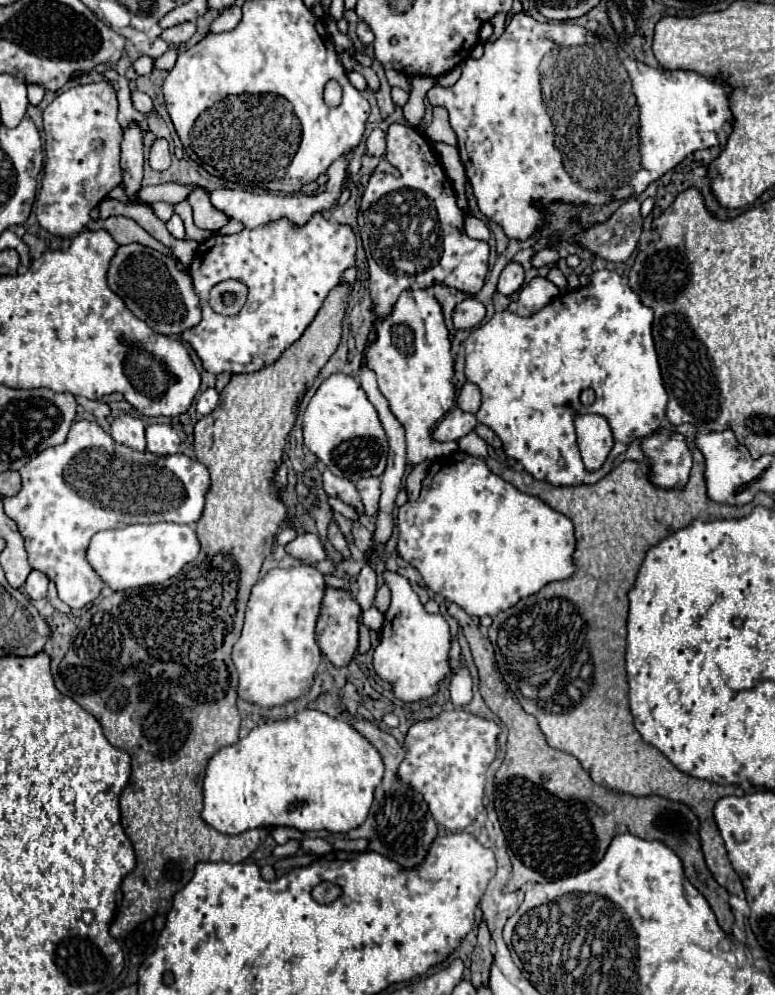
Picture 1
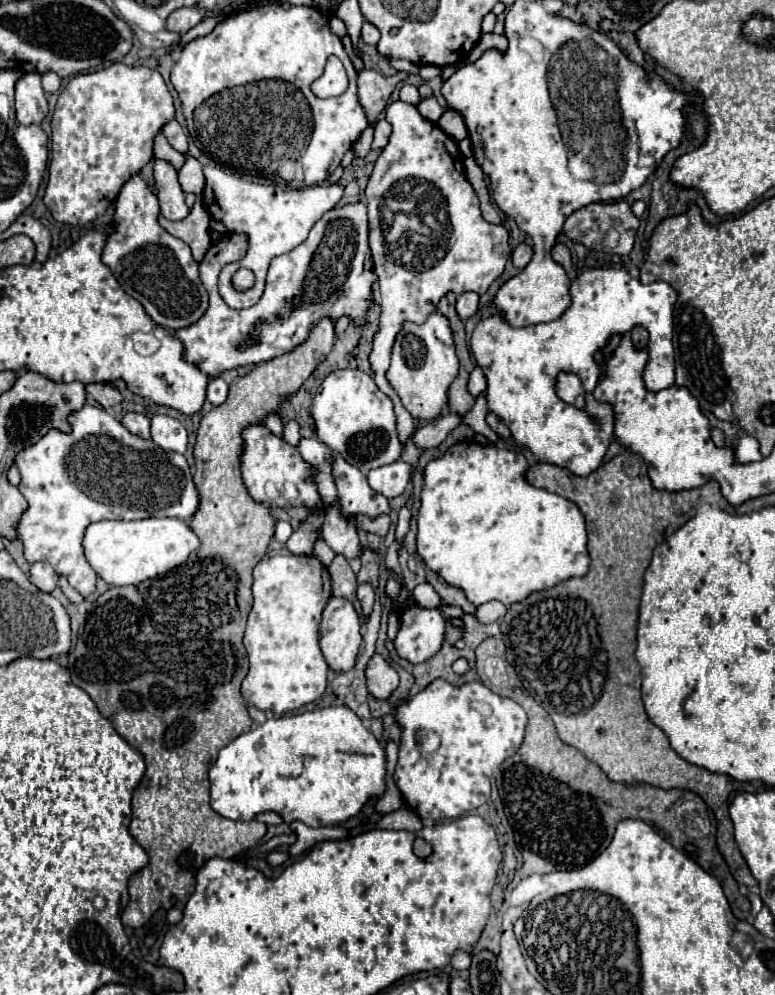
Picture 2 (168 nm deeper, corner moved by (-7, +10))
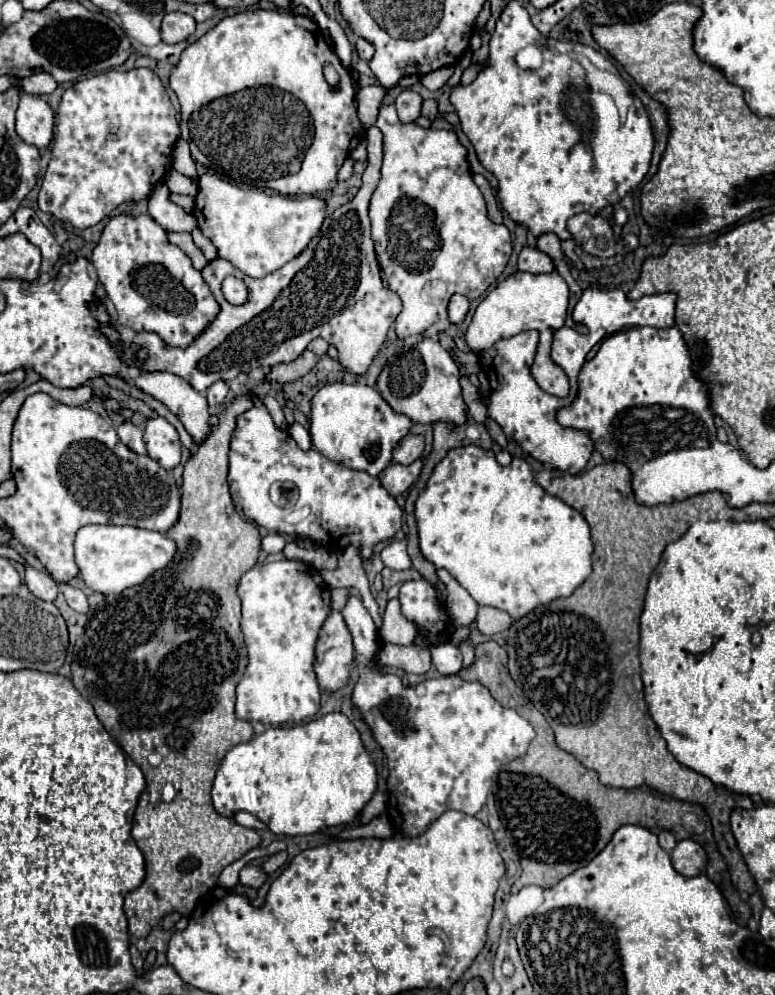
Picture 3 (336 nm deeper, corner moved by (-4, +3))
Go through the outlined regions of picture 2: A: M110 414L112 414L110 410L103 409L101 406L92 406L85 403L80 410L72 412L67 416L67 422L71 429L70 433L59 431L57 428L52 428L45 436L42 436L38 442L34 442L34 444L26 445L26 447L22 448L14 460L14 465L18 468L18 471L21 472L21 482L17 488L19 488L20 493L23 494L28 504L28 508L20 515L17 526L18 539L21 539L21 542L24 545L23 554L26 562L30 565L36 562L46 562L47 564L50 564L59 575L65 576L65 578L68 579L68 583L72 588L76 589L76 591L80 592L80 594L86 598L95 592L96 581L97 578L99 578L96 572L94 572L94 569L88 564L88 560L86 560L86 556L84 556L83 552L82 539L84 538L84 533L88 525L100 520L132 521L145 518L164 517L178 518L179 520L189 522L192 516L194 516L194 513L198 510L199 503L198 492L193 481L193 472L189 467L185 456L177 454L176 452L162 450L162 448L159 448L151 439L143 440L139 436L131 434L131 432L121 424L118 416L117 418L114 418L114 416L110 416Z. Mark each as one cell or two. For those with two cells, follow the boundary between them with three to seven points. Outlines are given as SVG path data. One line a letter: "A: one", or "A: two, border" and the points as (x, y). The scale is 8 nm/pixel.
A: one

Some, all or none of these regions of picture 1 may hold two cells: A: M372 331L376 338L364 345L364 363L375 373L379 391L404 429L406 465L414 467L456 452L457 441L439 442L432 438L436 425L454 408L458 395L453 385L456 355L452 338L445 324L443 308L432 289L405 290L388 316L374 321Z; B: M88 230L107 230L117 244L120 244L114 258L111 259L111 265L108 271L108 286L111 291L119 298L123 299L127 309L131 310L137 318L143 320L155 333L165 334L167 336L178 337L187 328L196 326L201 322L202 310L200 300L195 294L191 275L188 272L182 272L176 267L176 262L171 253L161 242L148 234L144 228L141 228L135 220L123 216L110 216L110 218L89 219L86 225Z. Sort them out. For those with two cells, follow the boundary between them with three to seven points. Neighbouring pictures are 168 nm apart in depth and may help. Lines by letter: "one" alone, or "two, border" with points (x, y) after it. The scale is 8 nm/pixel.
A: one
B: two, border (120, 245), (132, 242), (140, 243), (172, 257)

